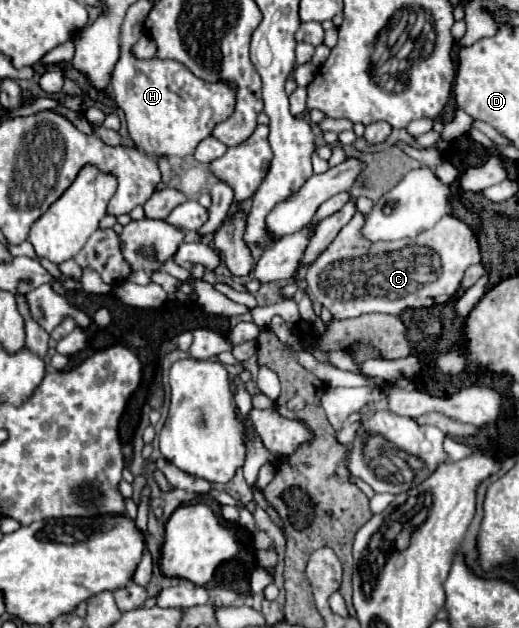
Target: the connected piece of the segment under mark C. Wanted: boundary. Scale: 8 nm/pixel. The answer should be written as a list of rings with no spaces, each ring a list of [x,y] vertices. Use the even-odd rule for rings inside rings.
[[[356,212],[306,272],[310,292],[334,320],[372,312],[402,314],[406,308],[444,304],[460,288],[468,266],[480,264],[474,232],[454,216],[444,216],[432,230],[400,242],[364,242],[360,238],[362,224],[364,216]]]

